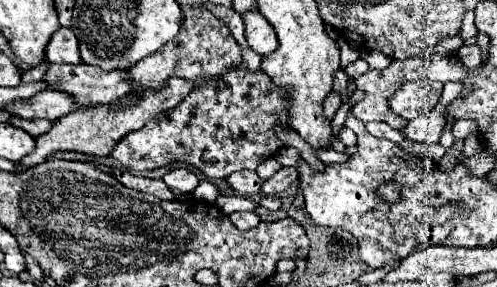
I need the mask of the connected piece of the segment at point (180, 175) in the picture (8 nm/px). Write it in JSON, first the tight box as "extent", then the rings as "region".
{"extent":[164,168,198,192],"region":[[[176,168],[176,170],[170,170],[166,176],[164,176],[164,182],[174,190],[180,190],[180,192],[194,192],[194,188],[198,186],[198,176],[188,170],[188,168]]]}

